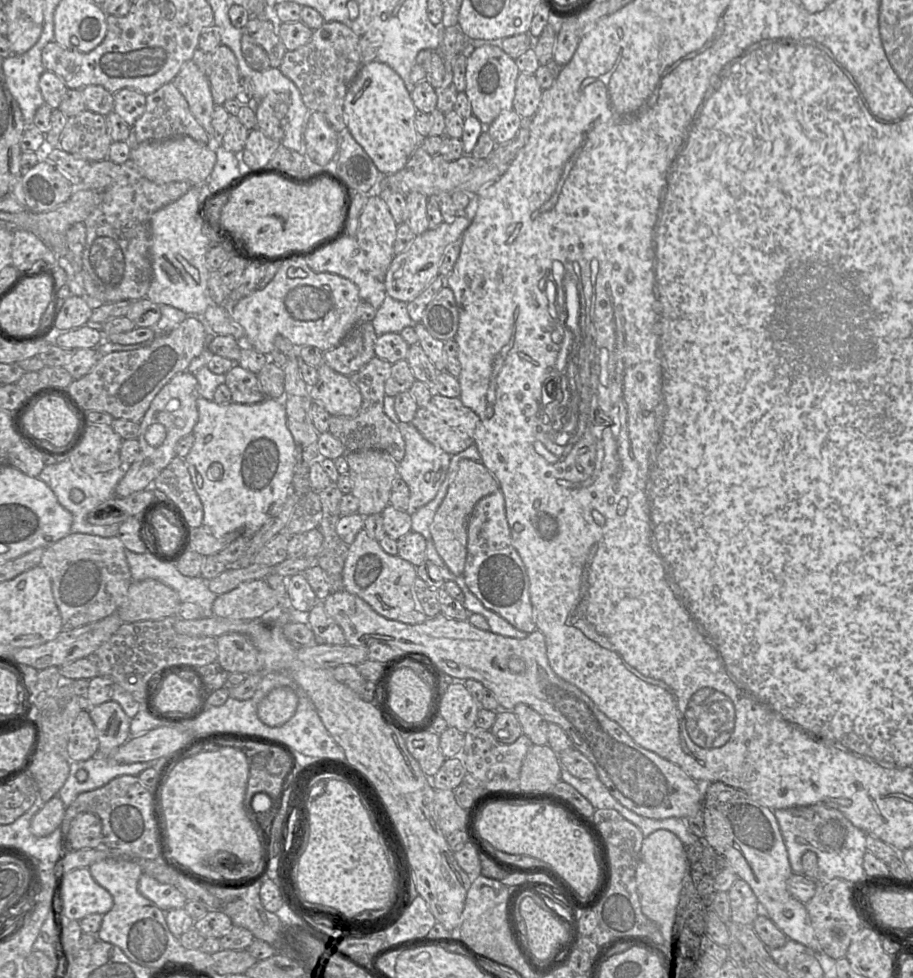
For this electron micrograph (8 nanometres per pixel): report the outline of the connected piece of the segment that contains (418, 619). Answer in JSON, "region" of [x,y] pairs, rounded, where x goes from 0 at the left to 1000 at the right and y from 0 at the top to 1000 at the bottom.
{"region":[[[395,542],[387,555],[375,584],[375,602],[402,616],[414,628],[445,638],[460,638],[469,631],[460,624],[453,610],[452,597],[457,591],[456,580],[437,569],[424,566],[415,553]]]}

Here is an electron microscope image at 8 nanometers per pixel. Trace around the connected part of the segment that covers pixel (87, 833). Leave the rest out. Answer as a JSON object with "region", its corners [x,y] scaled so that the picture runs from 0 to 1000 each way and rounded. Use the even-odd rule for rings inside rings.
{"region":[[[99,830],[85,832],[77,844],[74,862],[76,868],[82,870],[113,865],[110,836]]]}

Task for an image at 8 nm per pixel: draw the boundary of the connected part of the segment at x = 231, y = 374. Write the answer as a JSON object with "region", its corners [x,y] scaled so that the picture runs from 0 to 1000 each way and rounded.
{"region":[[[261,372],[246,382],[245,393],[252,398],[255,412],[280,413],[291,407],[284,395],[281,382],[268,378]]]}

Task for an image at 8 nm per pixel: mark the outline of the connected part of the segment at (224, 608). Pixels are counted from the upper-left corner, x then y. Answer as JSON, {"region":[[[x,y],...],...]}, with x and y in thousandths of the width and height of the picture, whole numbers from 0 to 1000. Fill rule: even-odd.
{"region":[[[289,592],[274,593],[240,607],[233,617],[233,628],[252,633],[278,633],[306,619],[301,604]]]}

